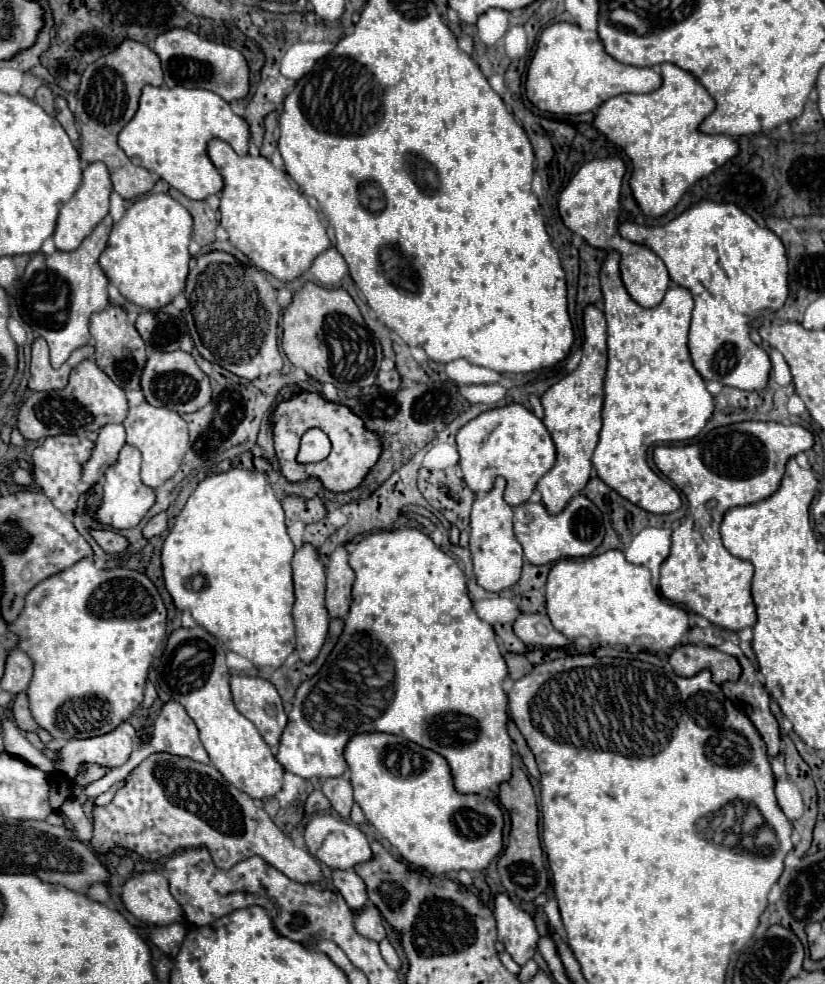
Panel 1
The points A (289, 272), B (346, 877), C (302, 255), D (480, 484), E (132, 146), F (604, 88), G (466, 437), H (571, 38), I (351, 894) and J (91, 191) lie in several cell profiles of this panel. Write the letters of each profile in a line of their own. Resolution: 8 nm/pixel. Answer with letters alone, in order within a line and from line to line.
A C
B I
D G
E
F H
J

